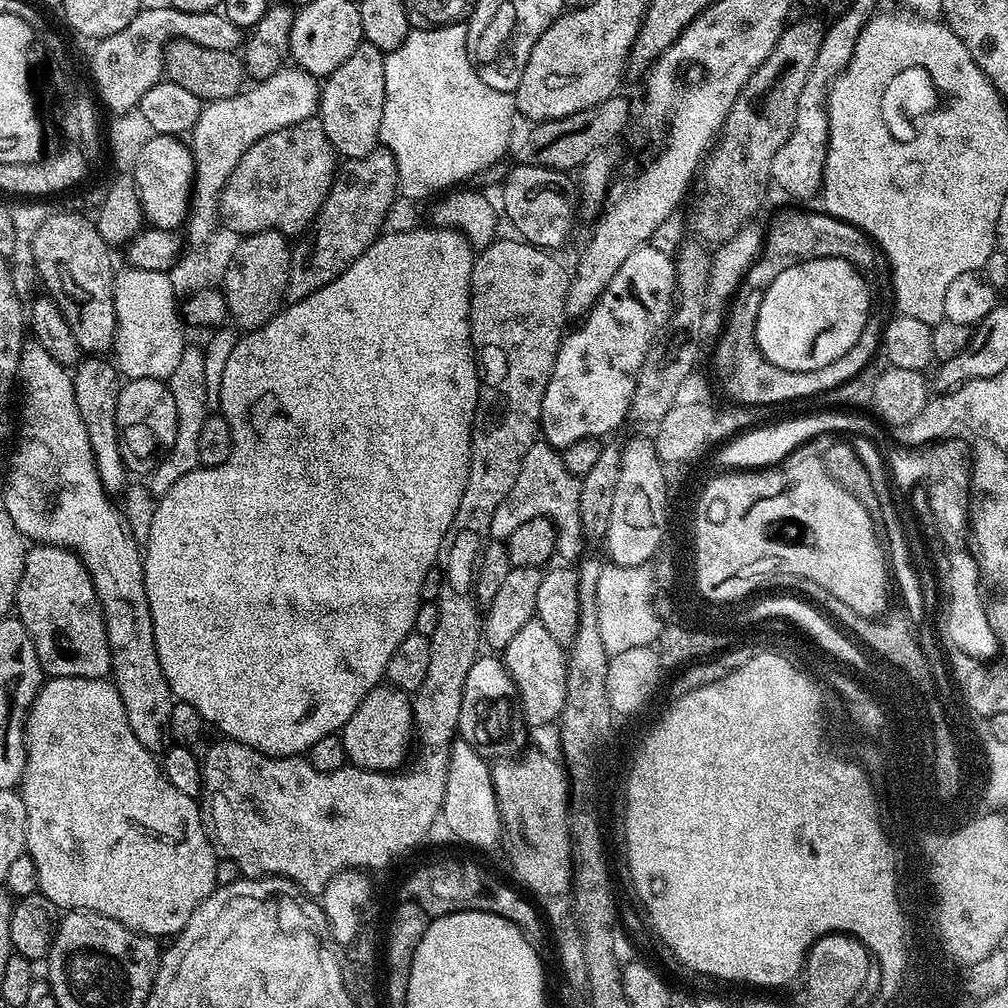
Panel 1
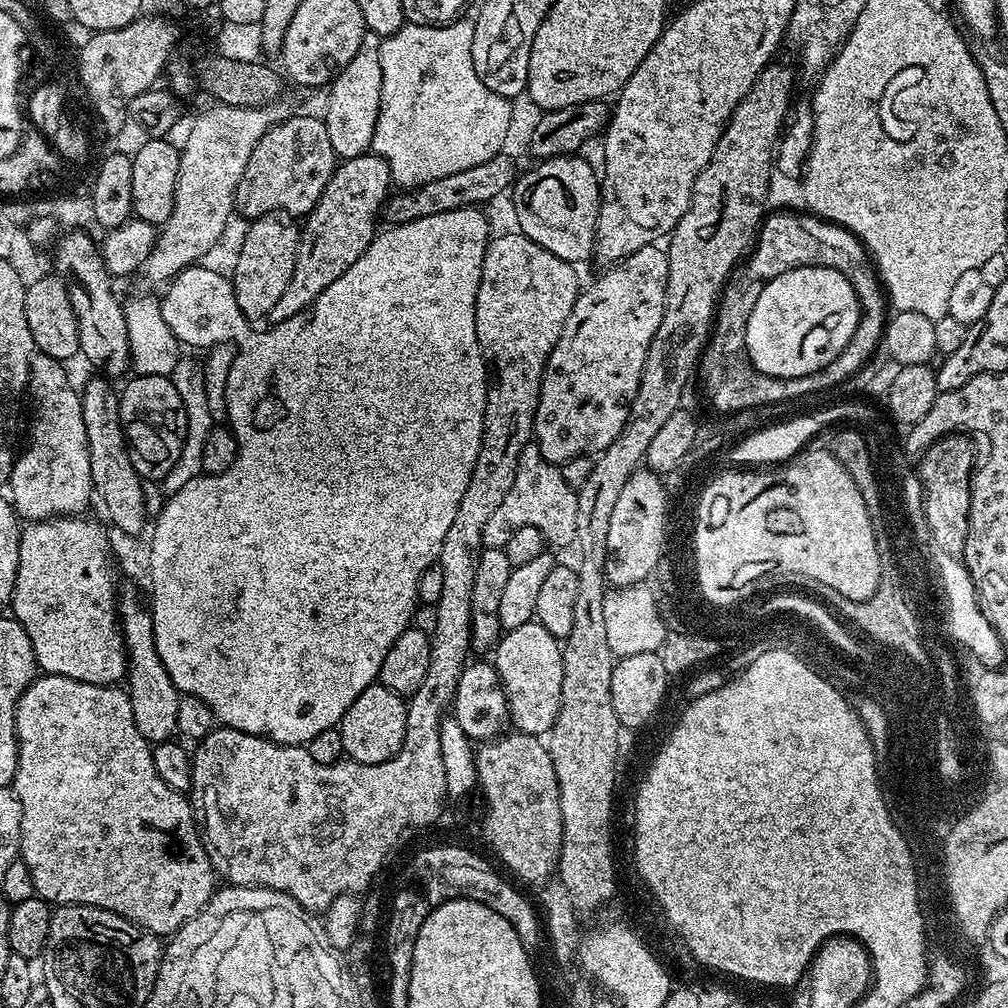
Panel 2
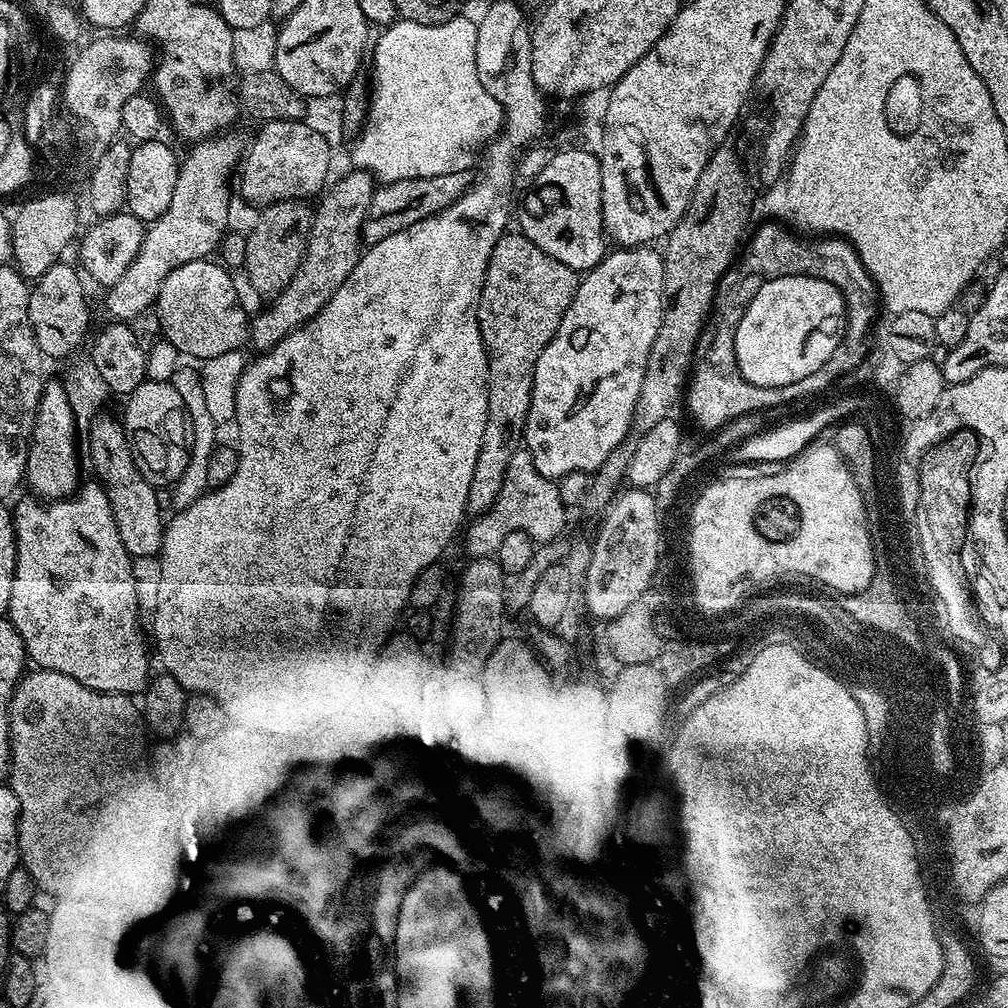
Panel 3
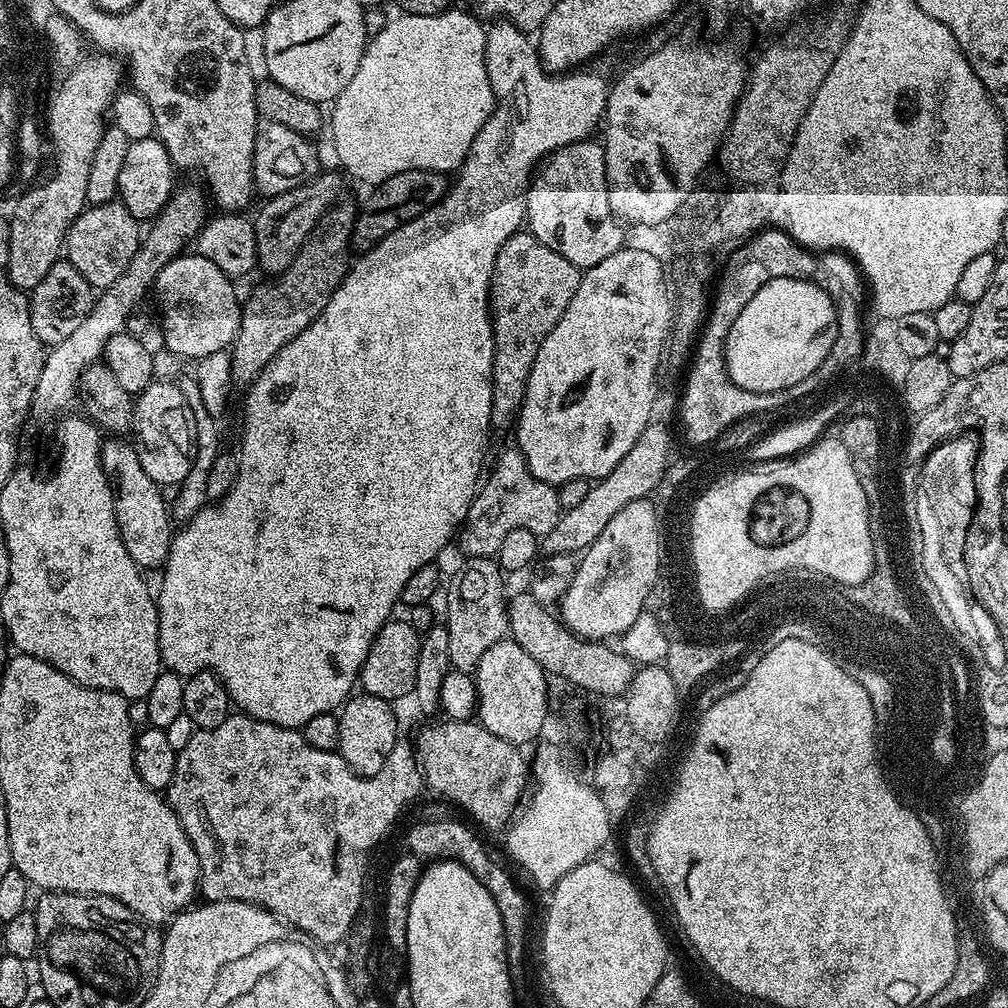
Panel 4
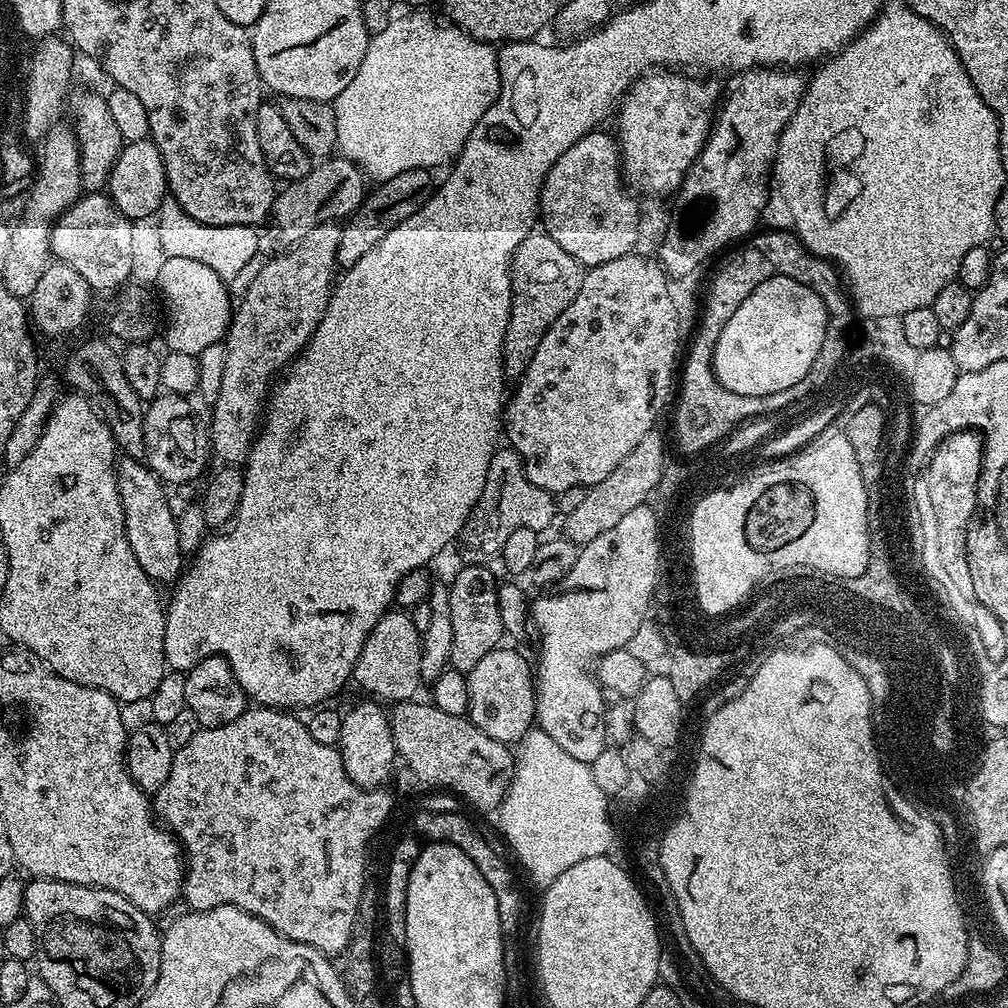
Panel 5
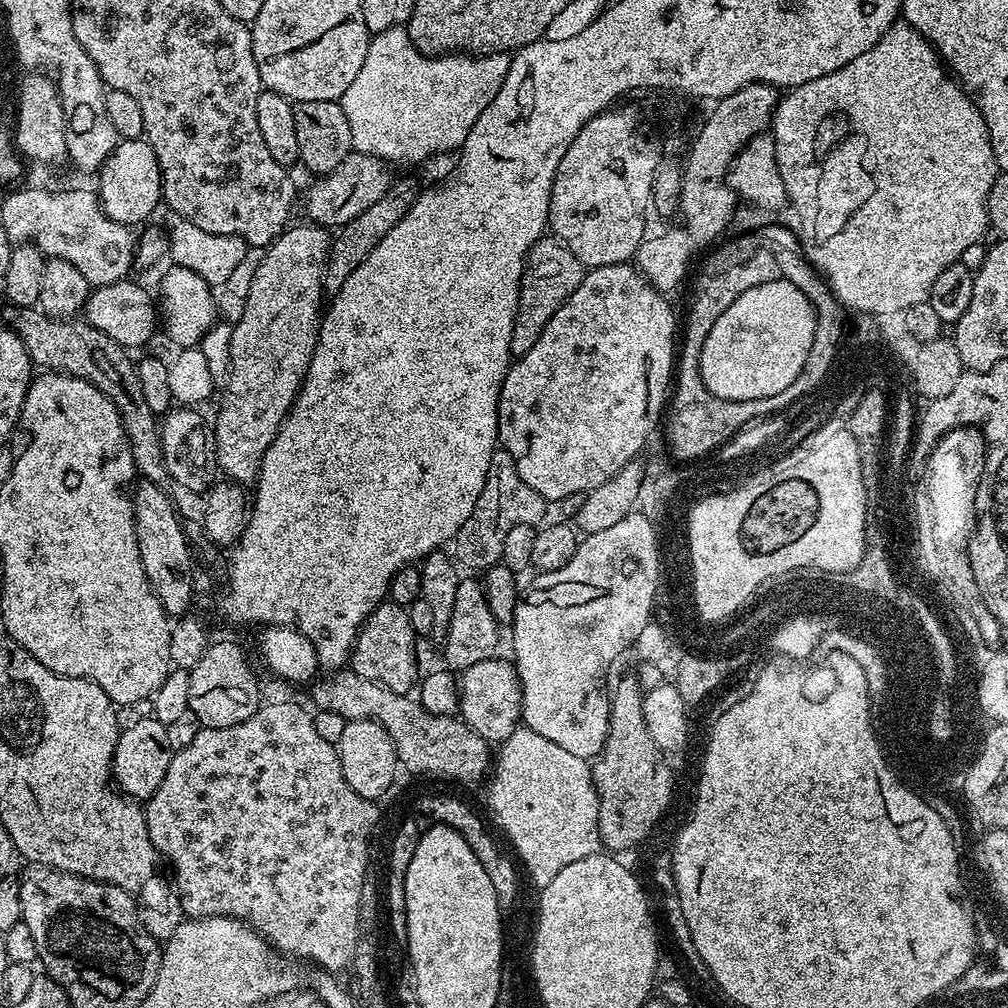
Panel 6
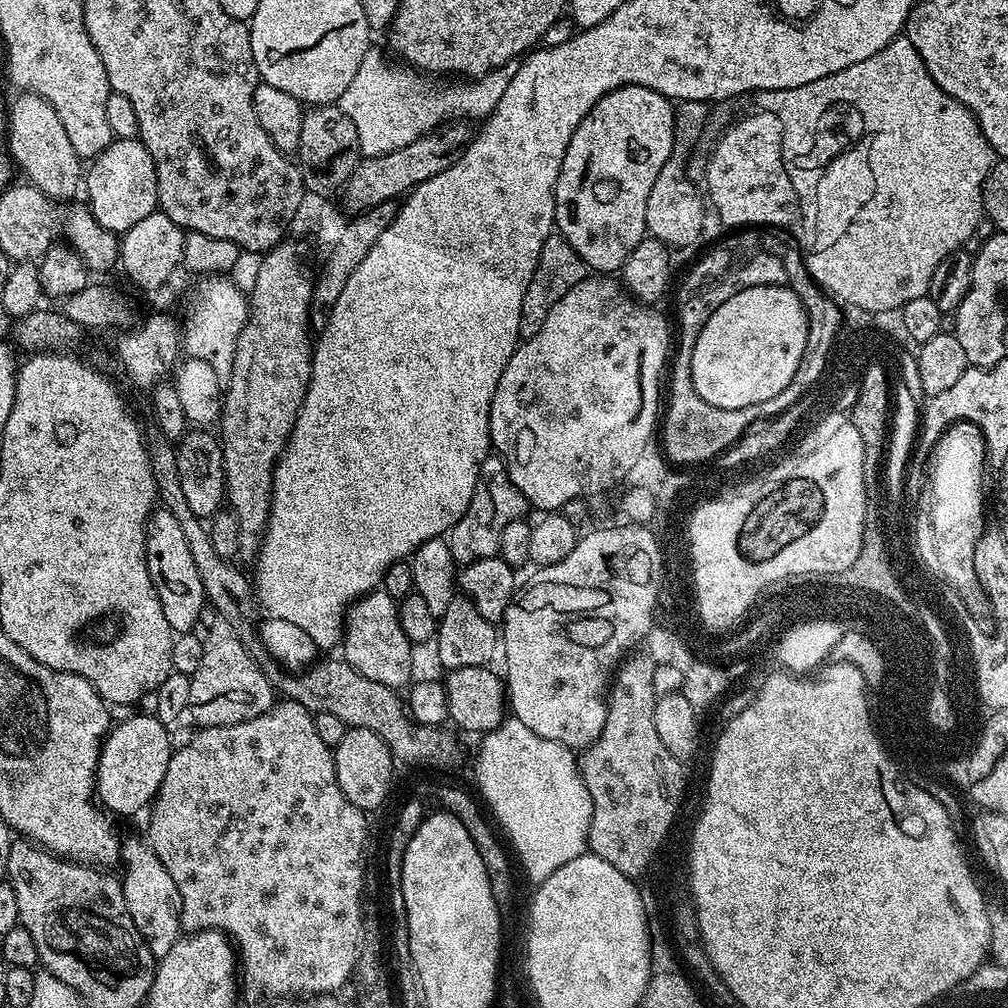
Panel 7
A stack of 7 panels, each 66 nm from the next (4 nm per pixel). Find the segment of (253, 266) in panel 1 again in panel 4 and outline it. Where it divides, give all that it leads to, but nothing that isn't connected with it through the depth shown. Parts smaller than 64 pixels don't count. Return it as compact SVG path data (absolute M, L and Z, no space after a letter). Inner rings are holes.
M321 171L302 186L263 201L260 213L254 216L257 236L256 263L259 271L279 274L292 265L301 246L308 241L308 236L316 228L316 223L343 197L340 195L344 192L345 177L339 171L336 172Z

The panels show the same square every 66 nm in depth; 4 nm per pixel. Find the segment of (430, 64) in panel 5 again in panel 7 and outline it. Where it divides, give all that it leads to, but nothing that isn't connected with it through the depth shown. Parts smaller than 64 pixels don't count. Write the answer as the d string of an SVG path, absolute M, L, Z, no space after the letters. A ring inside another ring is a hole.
M376 46L369 47L362 66L358 66L358 74L354 74L338 101L338 107L354 122L354 130L358 130L360 150L365 157L385 156L402 146L410 146L418 137L457 118L487 118L498 106L498 98L506 94L506 86L510 86L510 78L514 78L517 70L517 65L509 62L485 76L445 82L440 78L429 79L411 66L395 63L384 60Z

